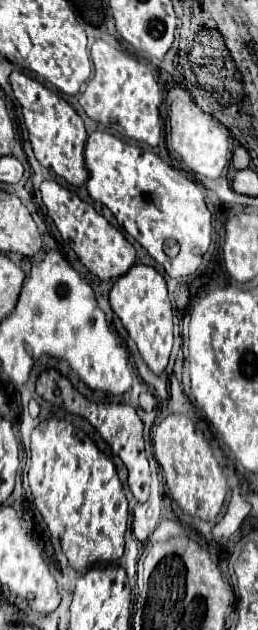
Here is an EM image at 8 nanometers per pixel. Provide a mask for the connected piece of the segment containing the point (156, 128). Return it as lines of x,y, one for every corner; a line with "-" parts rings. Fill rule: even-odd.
98,39
92,45
92,61
94,61
94,77
80,97
80,105
86,111
86,115
124,137
148,145
158,145
162,131
160,121
162,95
152,69
134,59
132,55
124,53
122,49
108,45
102,39

